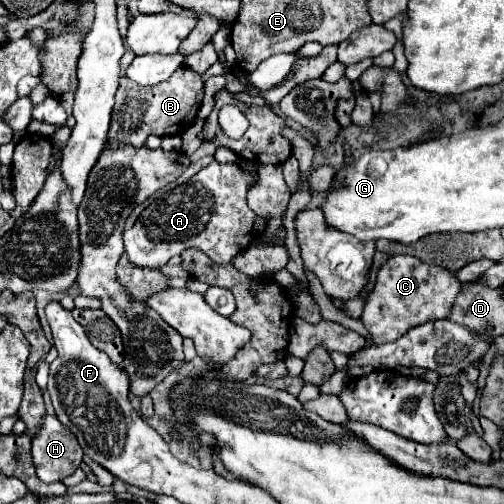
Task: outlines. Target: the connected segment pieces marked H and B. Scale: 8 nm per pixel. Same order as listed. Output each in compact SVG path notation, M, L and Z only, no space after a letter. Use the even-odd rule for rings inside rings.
M45 416L43 428L33 438L33 464L41 482L59 482L79 468L83 450L75 434L55 416Z
M181 66L175 70L171 80L165 80L157 86L139 86L127 78L121 78L119 90L117 90L117 102L113 106L113 120L111 128L107 132L107 144L105 148L117 150L119 146L137 146L143 148L147 136L173 136L181 134L195 122L197 110L203 100L203 80L197 76L195 70Z

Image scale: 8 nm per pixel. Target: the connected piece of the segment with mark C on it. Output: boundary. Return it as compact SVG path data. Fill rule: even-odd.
M395 255L390 257L377 272L375 288L369 292L359 320L369 330L373 344L379 346L395 342L397 338L407 334L409 328L417 324L425 324L437 318L447 318L459 292L461 292L461 282L455 278L453 272L443 270L439 266L423 264L411 255Z

